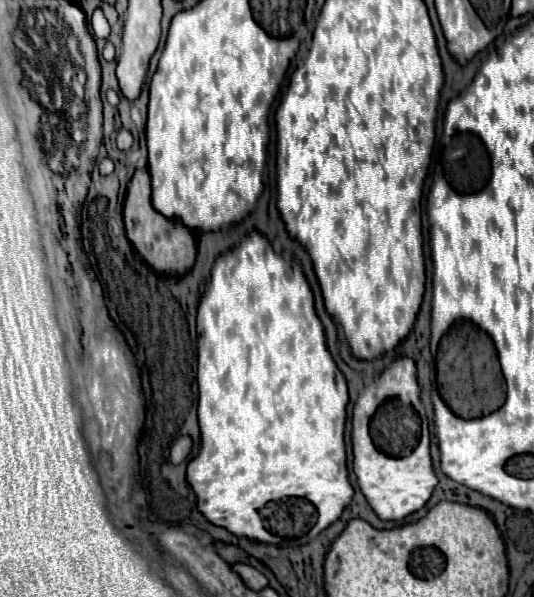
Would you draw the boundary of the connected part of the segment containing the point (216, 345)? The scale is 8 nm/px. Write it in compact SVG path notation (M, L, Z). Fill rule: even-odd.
M252 230L246 234L240 244L226 254L218 256L212 268L212 278L210 278L208 290L204 292L200 306L198 306L198 388L200 388L200 398L198 398L198 420L200 420L200 434L202 434L202 446L198 456L188 464L188 482L192 484L196 498L198 498L198 510L216 526L222 526L230 530L236 536L246 536L252 540L268 542L268 530L264 530L262 520L258 522L256 518L260 516L244 516L246 512L258 512L262 506L266 506L268 500L282 500L284 496L302 496L308 498L316 510L318 510L318 520L316 526L308 532L308 540L316 538L324 528L328 528L332 522L338 520L342 510L348 506L352 500L352 486L348 480L348 468L346 468L346 446L344 446L344 424L346 424L346 404L348 404L348 388L344 374L332 362L332 356L326 346L324 338L324 328L322 322L314 310L314 294L312 288L300 268L300 264L288 264L280 254L274 252L270 240L260 234L258 230Z

